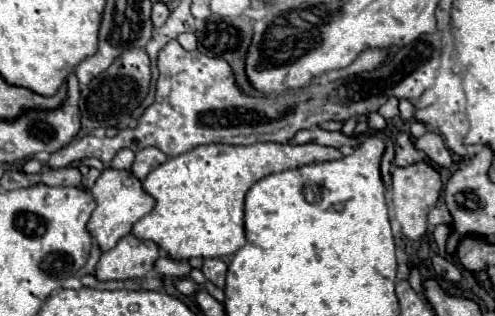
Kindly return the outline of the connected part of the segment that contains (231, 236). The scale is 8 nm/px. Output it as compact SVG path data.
M261 142L261 144L251 144L251 146L229 146L229 144L207 144L207 146L197 146L181 156L169 158L165 164L157 166L149 176L143 180L145 192L149 192L157 204L151 214L143 216L135 226L133 234L141 240L153 240L159 244L163 250L169 252L171 258L183 258L189 260L193 256L199 258L219 258L219 256L229 256L235 254L245 242L245 218L243 218L243 208L245 208L245 194L247 190L261 178L283 172L289 168L299 168L315 162L327 162L327 160L339 160L343 154L337 148L331 146L321 146L321 144L277 144L277 142Z

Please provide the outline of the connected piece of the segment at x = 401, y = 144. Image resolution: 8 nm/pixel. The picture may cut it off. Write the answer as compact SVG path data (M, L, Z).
M399 132L397 140L395 140L395 166L409 166L417 160L425 160L425 152L421 152L419 148L415 148L411 136L407 132Z

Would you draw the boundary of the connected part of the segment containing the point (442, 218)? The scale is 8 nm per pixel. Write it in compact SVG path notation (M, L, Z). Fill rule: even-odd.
M431 208L429 212L429 224L437 226L437 224L451 224L451 216L447 210L441 210L441 208Z

